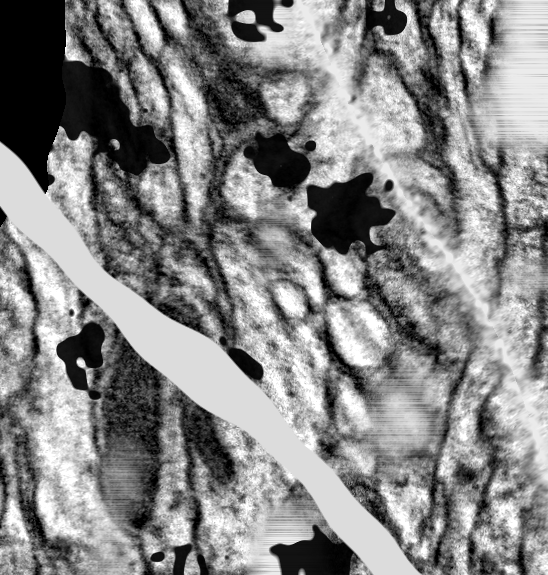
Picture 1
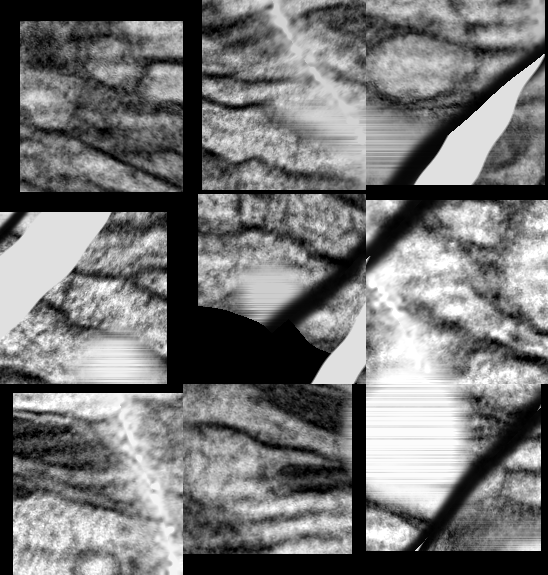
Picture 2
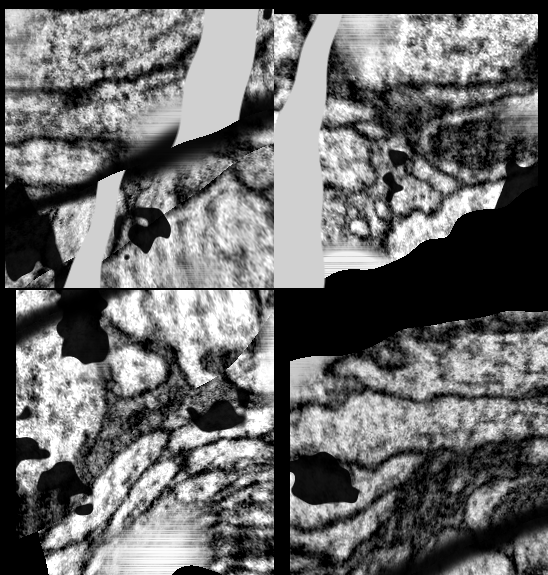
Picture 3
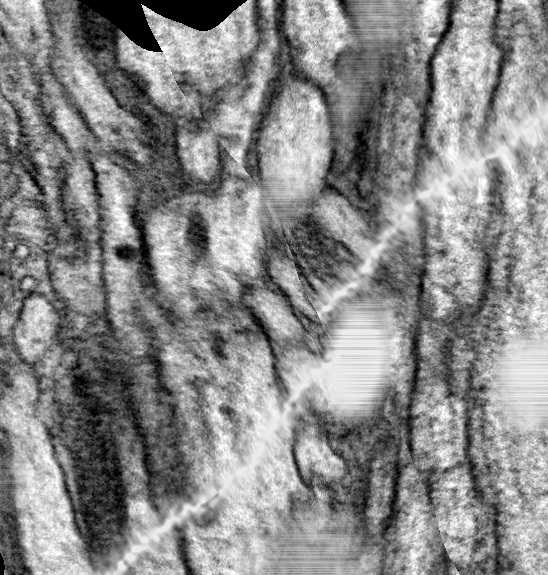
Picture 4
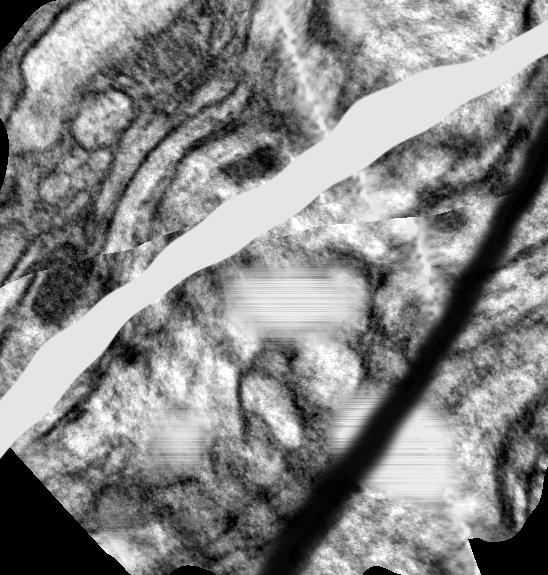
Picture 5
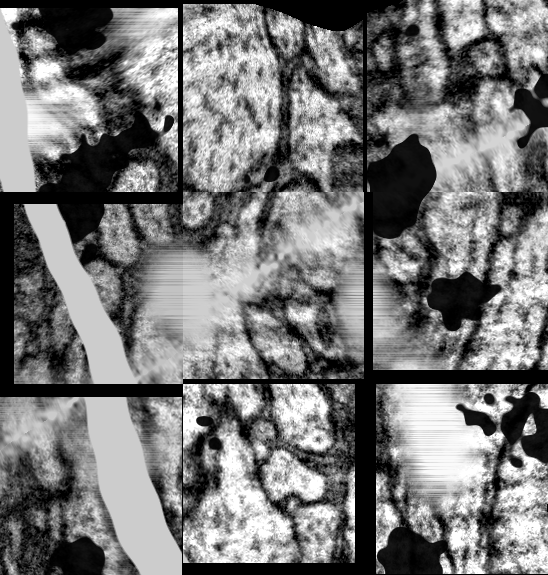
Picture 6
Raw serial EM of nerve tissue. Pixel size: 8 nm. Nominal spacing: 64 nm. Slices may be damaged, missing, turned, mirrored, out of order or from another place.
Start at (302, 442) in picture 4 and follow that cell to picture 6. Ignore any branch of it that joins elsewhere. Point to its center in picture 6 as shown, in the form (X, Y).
(283, 474)

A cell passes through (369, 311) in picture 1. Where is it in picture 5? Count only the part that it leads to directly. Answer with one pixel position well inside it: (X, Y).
(330, 370)

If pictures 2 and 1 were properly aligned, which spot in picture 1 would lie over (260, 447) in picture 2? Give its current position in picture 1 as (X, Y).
(204, 515)

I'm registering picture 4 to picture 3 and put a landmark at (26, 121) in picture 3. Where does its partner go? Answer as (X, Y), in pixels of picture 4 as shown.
(444, 309)

